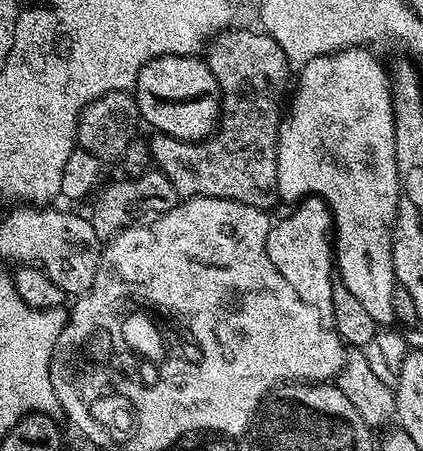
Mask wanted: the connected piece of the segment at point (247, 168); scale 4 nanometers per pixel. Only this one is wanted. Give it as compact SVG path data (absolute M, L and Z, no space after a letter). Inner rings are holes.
M245 28L233 31L222 31L207 55L221 94L221 115L215 131L196 142L158 135L151 144L152 163L168 178L178 197L210 196L269 210L277 191L277 128L291 84L291 65L268 32L248 32ZM163 156L175 156L175 160ZM165 162L175 164L175 178L167 174L167 168L161 168Z

